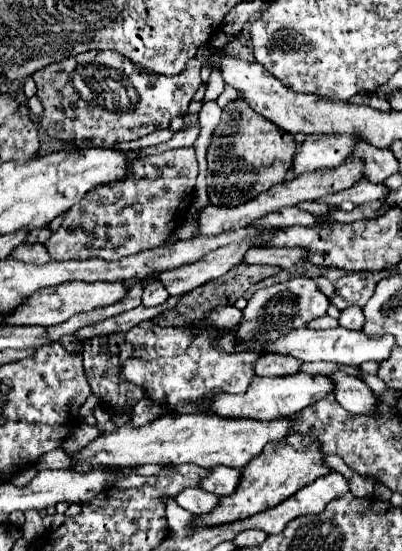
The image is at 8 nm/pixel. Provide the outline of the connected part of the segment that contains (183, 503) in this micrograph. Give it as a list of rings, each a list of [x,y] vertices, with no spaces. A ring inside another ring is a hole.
[[[187,488],[175,498],[175,502],[193,516],[201,516],[201,514],[209,514],[215,506],[219,506],[219,496],[205,492],[201,488]]]

